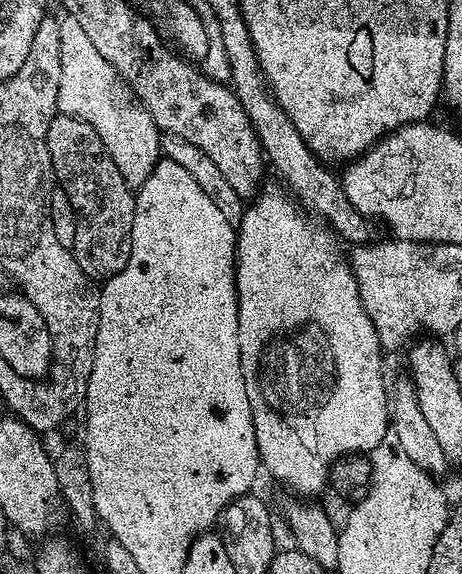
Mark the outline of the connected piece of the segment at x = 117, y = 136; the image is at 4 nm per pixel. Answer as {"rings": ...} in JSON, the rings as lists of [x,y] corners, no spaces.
{"rings":[[[65,16],[59,21],[59,96],[57,108],[60,113],[75,116],[91,128],[103,140],[103,148],[111,160],[115,160],[115,168],[123,176],[129,189],[136,191],[151,176],[155,164],[160,162],[162,131],[151,120],[151,116],[140,104],[133,107],[121,103],[121,94],[117,91],[119,75],[107,60],[91,44],[87,32],[74,18]]]}

